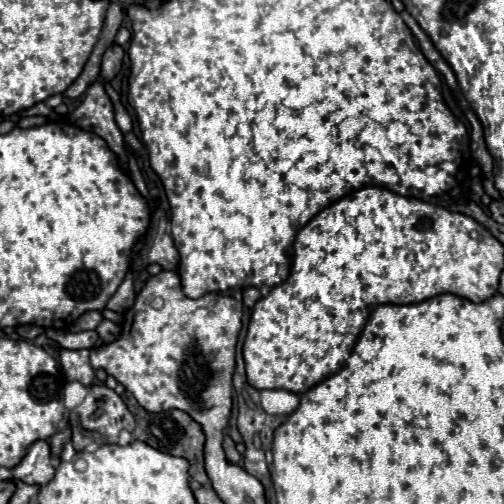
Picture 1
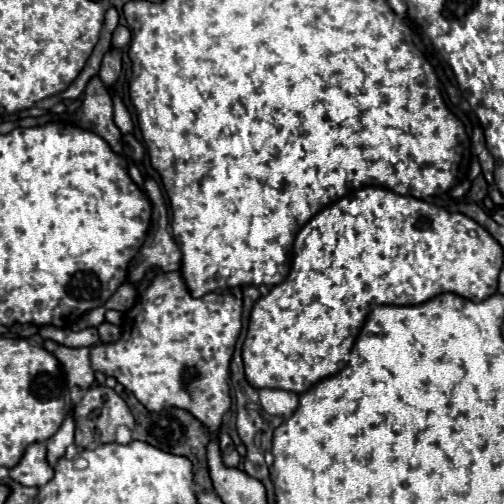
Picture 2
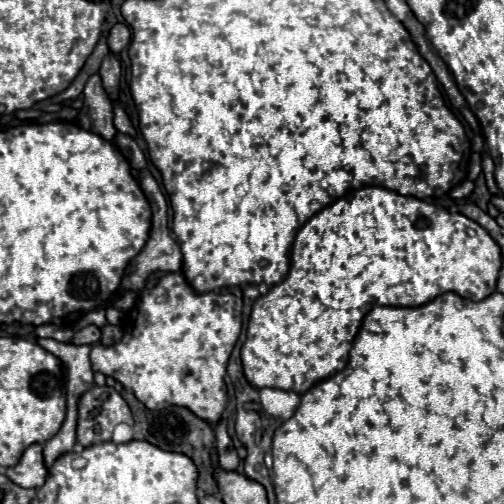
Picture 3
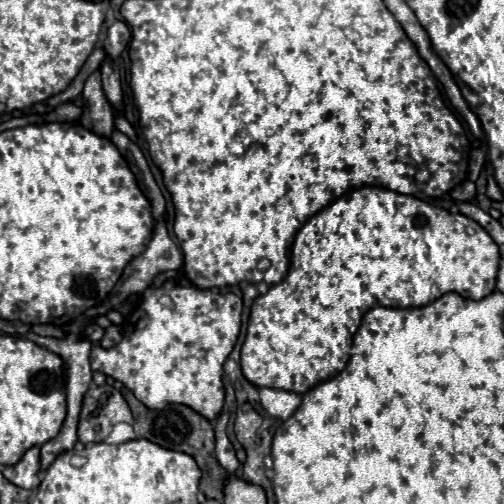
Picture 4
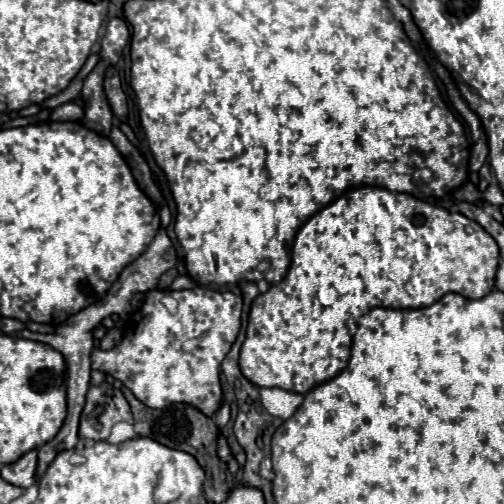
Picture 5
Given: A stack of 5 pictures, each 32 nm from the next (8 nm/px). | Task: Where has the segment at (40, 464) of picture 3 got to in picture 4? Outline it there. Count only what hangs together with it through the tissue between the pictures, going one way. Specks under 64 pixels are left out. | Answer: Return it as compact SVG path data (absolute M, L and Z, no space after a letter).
M32 446L18 464L6 466L2 472L12 484L20 488L38 488L42 482L42 466L40 466L40 446Z

